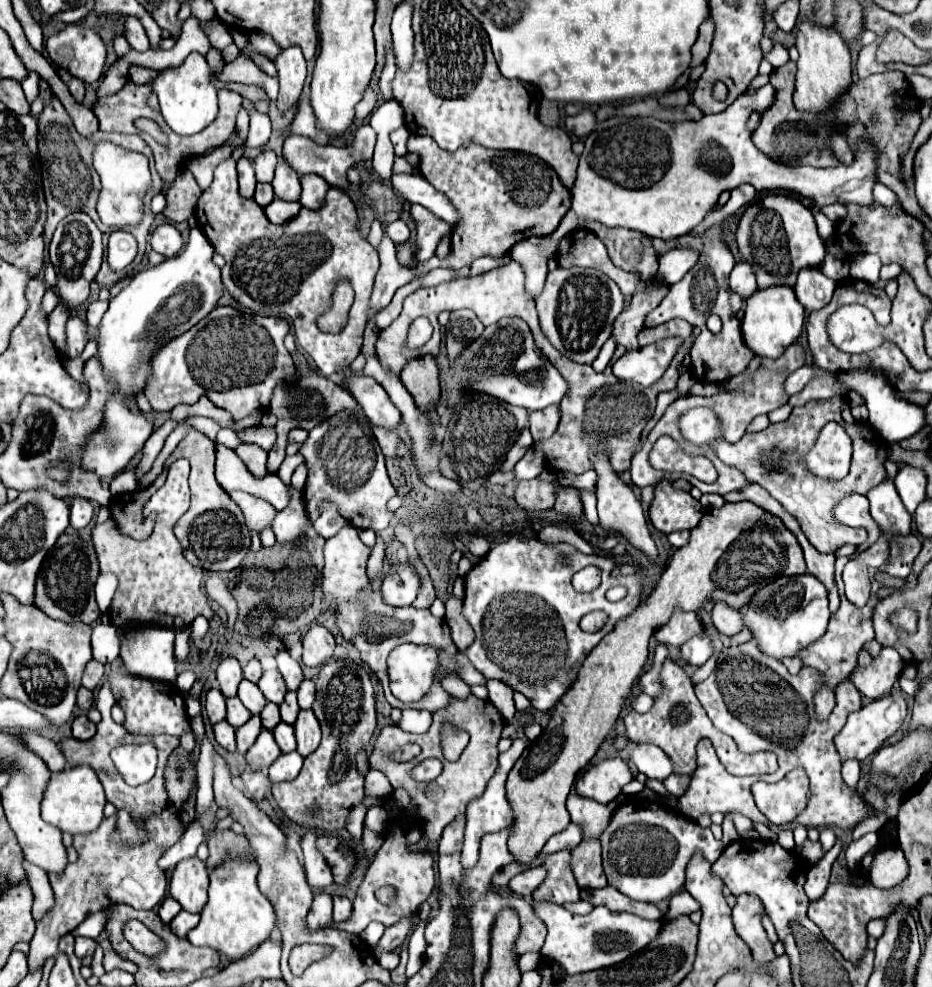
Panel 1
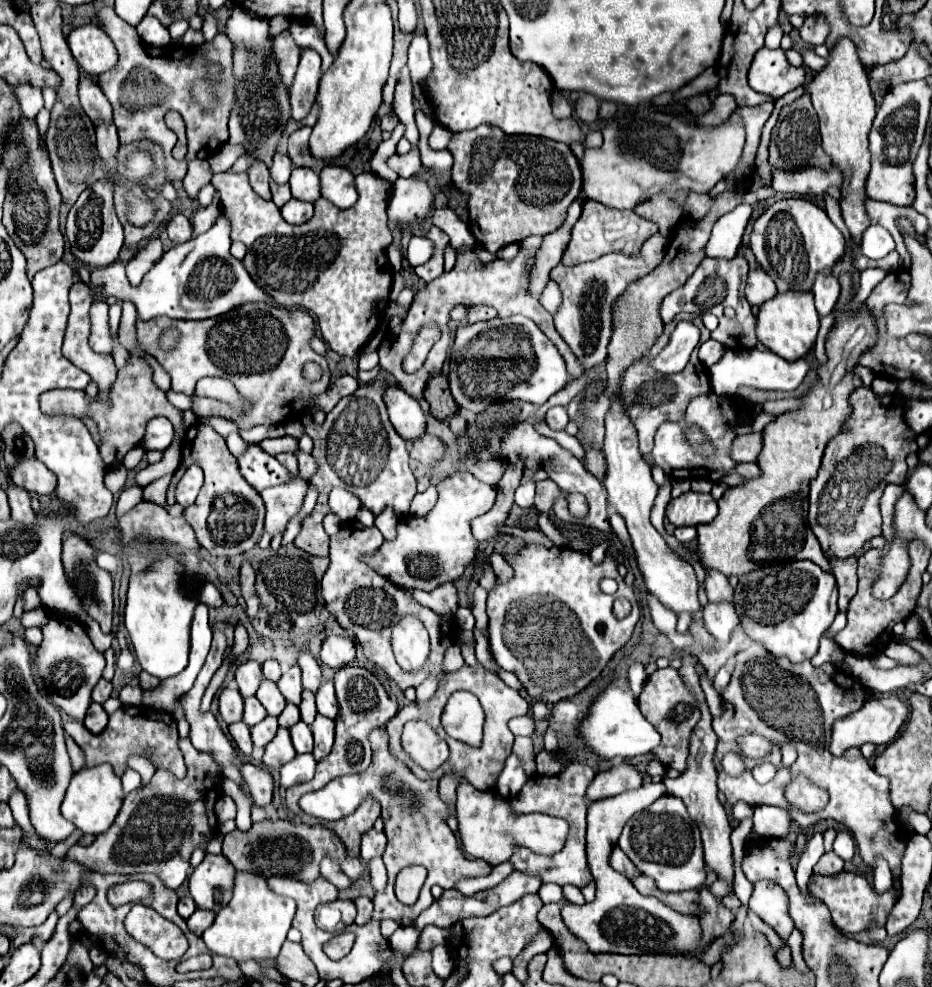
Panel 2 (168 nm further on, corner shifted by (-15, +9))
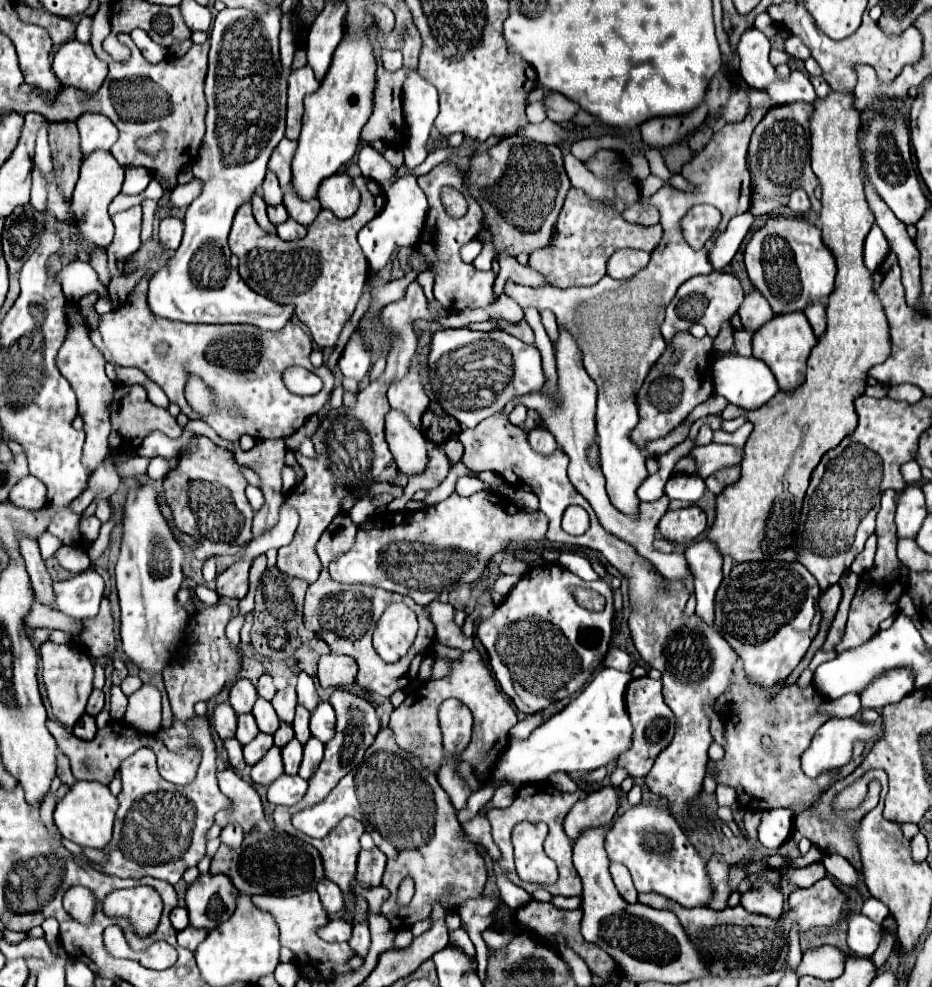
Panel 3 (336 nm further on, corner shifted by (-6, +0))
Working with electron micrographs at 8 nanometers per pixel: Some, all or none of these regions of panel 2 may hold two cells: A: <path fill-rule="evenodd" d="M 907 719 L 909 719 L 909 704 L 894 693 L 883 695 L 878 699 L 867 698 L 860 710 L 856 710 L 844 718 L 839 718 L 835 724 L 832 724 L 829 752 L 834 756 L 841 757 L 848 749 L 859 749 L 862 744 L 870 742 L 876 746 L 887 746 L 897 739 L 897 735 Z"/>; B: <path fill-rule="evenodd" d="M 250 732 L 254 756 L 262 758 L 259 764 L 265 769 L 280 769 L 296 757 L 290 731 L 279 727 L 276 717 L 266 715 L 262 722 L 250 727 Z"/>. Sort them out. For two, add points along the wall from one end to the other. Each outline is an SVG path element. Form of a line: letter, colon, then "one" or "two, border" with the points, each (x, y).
A: one
B: two, border (279, 727), (268, 742), (259, 756)

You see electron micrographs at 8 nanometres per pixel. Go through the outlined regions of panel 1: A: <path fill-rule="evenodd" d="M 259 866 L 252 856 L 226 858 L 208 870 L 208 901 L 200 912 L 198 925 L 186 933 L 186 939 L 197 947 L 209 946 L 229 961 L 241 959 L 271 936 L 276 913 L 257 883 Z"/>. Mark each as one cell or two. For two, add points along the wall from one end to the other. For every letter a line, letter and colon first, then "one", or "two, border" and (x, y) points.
A: one

